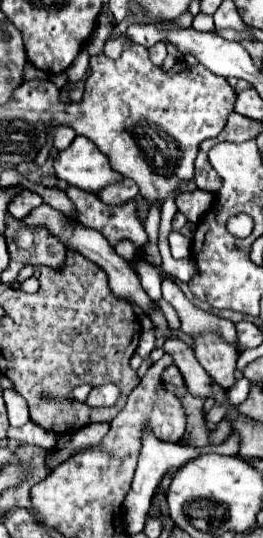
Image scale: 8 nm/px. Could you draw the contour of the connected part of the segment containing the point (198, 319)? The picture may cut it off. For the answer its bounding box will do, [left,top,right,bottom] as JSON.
[163,277,239,349]

